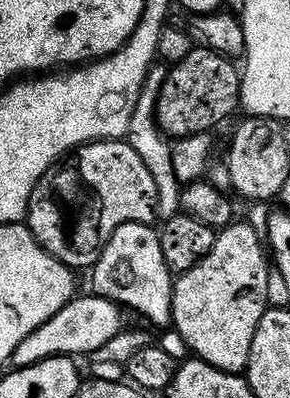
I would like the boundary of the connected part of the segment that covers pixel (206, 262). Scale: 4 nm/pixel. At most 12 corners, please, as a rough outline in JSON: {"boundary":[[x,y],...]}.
{"boundary":[[246,220],[173,279],[170,321],[193,357],[248,364],[272,266]]}

